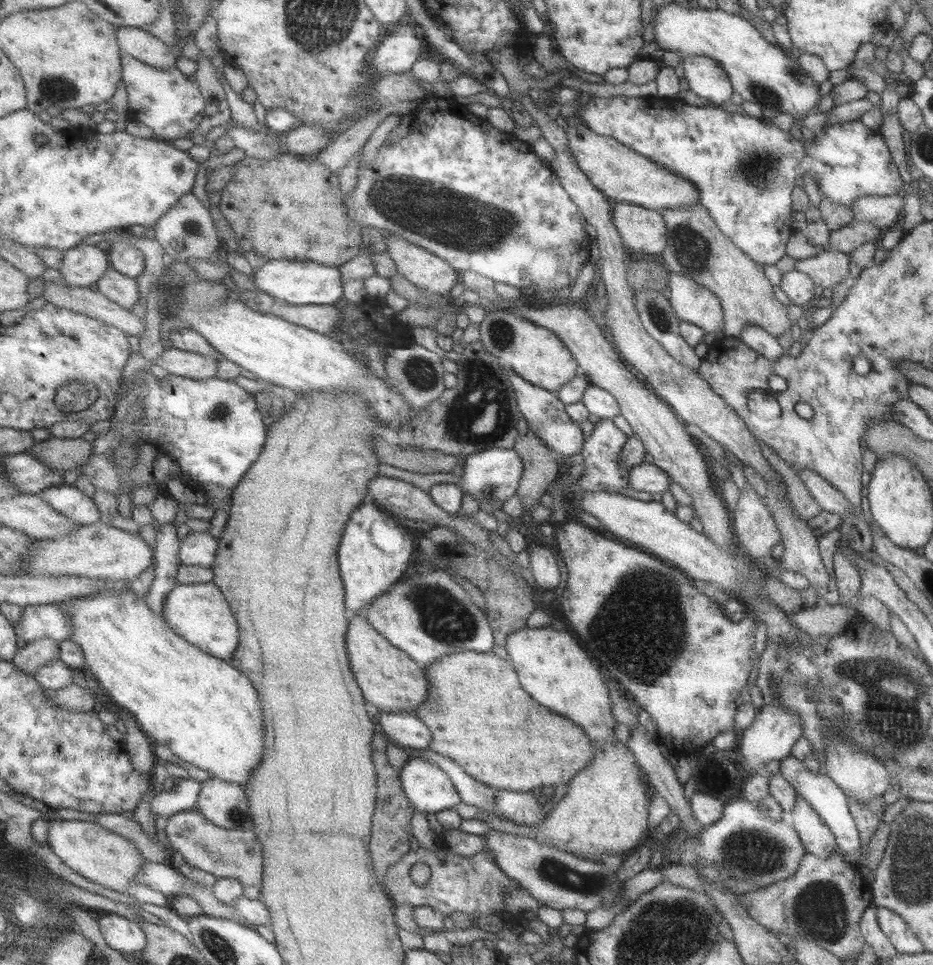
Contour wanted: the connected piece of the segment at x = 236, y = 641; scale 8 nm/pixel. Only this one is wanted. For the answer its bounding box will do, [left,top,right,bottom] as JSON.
[165,581,242,661]

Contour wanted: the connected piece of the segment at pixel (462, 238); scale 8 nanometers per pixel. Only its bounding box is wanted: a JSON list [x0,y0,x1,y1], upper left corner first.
[345,94,590,292]

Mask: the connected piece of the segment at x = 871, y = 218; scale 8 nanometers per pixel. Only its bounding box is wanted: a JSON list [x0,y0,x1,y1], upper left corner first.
[854,195,904,230]

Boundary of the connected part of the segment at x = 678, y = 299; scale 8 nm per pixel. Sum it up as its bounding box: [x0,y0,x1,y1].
[668,273,725,334]

